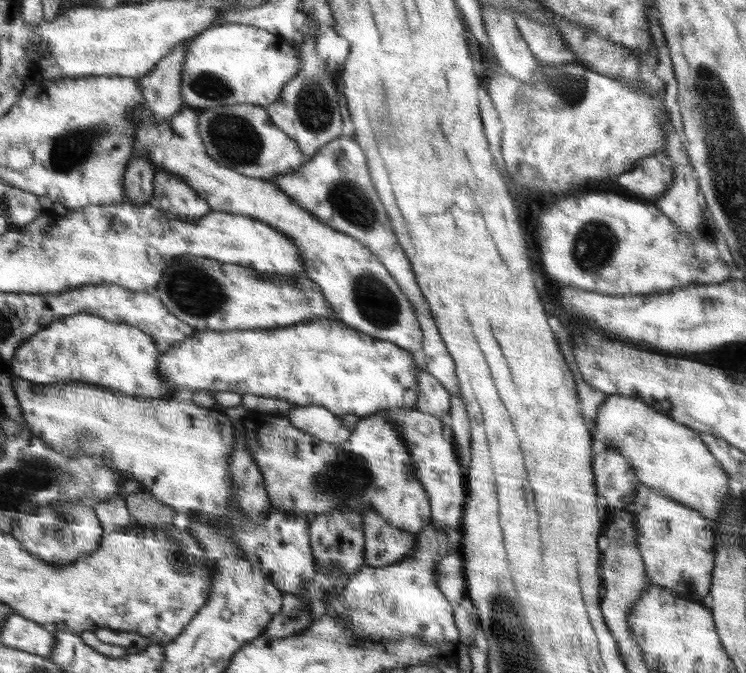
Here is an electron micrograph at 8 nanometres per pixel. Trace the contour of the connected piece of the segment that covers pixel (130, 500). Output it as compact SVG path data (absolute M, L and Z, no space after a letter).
M143 491L138 494L126 494L123 499L127 504L127 509L130 510L129 526L167 528L172 525L172 520L176 515L175 510L152 494Z

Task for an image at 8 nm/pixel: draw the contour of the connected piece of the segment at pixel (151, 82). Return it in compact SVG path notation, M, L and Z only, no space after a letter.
M193 36L183 40L157 62L156 68L137 80L145 105L159 121L167 121L186 106L181 97L181 72L188 43L195 38L196 36Z

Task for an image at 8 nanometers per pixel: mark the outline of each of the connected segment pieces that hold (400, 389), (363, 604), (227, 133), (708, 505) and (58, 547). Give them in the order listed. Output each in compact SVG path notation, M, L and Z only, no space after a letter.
M316 317L308 319L304 322L299 322L293 325L272 327L269 329L248 329L248 330L229 330L229 331L215 331L206 330L195 332L190 338L187 338L180 343L176 343L164 351L160 356L158 362L158 373L160 377L166 381L166 385L180 395L188 395L194 390L206 391L232 391L238 394L255 394L261 397L270 397L275 399L287 400L294 405L308 406L319 405L324 406L328 411L332 412L336 417L340 418L342 415L354 414L360 418L366 418L379 411L384 411L392 408L399 407L413 409L416 405L418 398L418 387L416 384L416 371L421 367L420 356L408 353L403 348L398 347L396 344L376 339L372 335L362 333L354 327L348 326L347 323L337 321L336 319L329 319L328 317Z
M429 524L416 534L416 540L415 552L402 562L374 568L364 564L356 574L350 575L341 589L324 598L325 614L344 619L359 640L395 642L415 636L428 644L456 641L459 634L453 606L444 598L435 581L438 560L446 554L447 532Z
M237 104L201 110L198 130L210 158L249 177L269 180L295 171L307 161L296 141L273 124L263 106Z
M607 395L602 405L598 405L596 411L595 427L606 449L616 449L624 455L635 470L639 484L660 489L661 493L688 508L697 510L709 522L710 528L717 528L717 520L721 518L721 510L727 504L729 498L729 479L720 466L720 463L712 456L706 448L704 441L700 438L700 432L683 423L676 422L644 405L644 402L632 397L620 395Z
M79 500L51 502L51 506L39 506L28 516L12 522L16 530L10 530L23 545L23 549L48 564L66 566L81 556L90 554L99 548L99 542L105 533L96 516L94 506Z

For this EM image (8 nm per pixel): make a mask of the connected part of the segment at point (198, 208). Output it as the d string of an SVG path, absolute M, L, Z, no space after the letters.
M163 170L156 172L153 180L152 203L172 218L192 222L206 216L211 208L179 176Z

